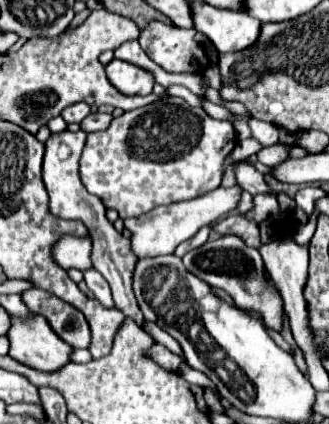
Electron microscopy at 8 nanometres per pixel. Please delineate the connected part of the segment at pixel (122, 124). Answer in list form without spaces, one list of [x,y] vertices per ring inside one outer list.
[[[167,96],[143,108],[123,112],[119,118],[111,120],[107,130],[91,132],[79,160],[81,182],[91,194],[99,196],[107,208],[115,208],[125,220],[131,216],[141,216],[155,206],[199,198],[215,190],[221,184],[221,164],[231,154],[235,144],[237,136],[231,122],[211,118],[203,108],[193,108],[183,98]]]

